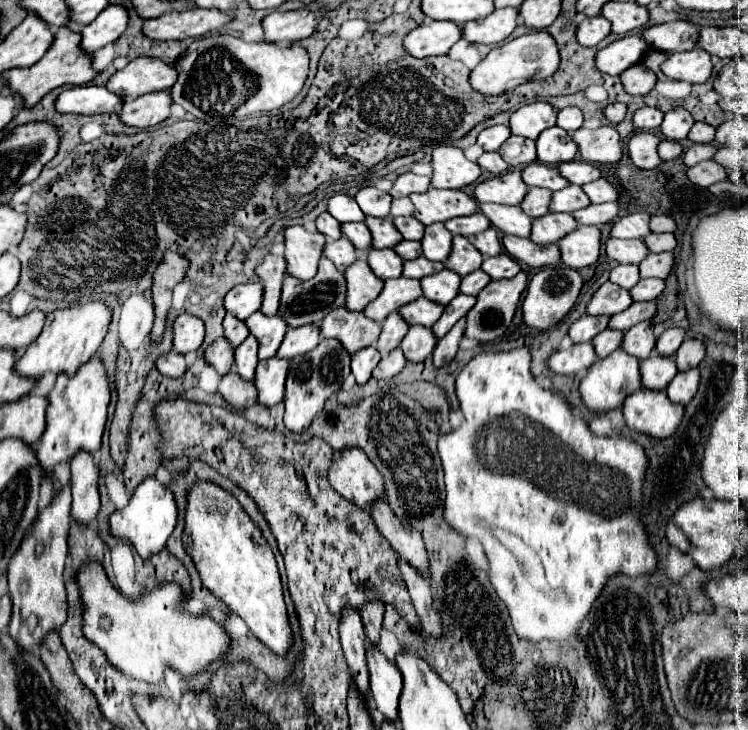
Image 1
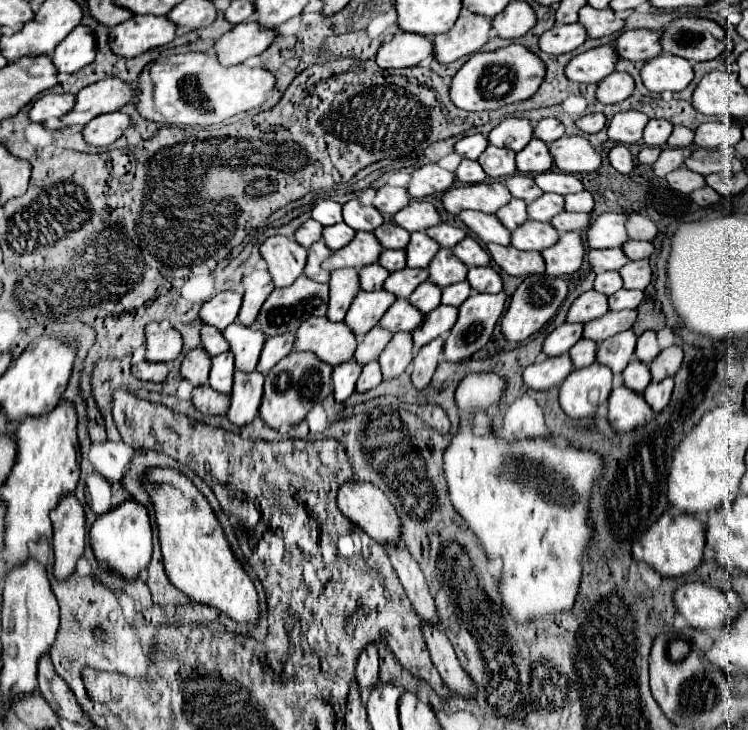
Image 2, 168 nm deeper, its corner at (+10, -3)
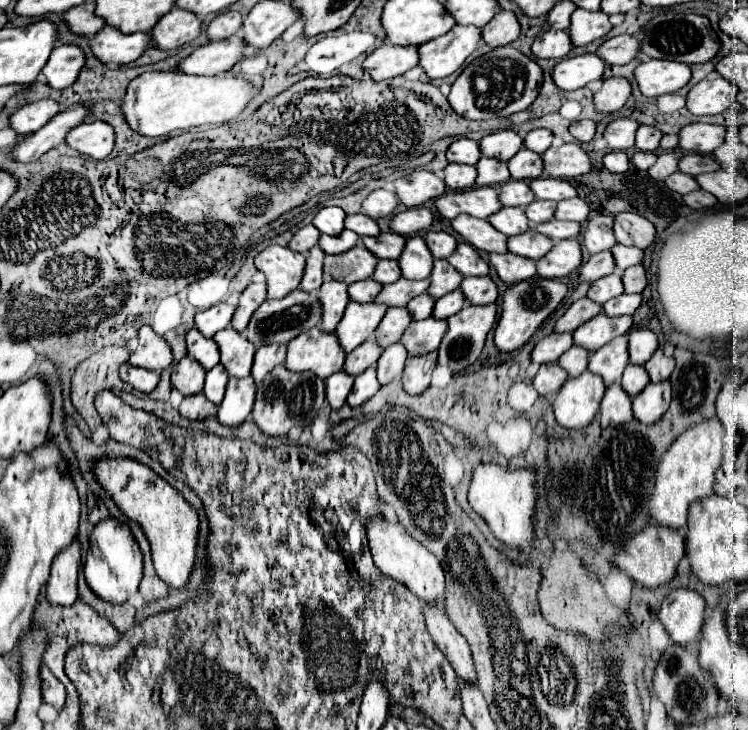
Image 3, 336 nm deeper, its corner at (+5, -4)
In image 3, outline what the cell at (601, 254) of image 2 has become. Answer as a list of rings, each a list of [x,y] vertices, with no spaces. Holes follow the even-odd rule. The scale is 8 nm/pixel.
[[[599,252],[599,254],[593,254],[589,262],[585,262],[579,268],[579,278],[585,282],[595,282],[603,276],[609,276],[611,272],[615,272],[615,260],[611,252]]]

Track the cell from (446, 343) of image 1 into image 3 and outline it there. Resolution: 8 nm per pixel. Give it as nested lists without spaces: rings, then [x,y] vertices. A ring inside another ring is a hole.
[[[437,352],[409,358],[403,368],[403,374],[401,374],[403,390],[411,396],[425,392],[429,388],[431,372],[435,370],[435,366],[437,366]]]

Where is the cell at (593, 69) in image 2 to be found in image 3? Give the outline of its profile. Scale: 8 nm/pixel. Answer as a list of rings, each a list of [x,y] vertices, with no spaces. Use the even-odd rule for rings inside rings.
[[[583,54],[561,60],[553,68],[551,78],[555,86],[559,86],[561,90],[577,90],[593,80],[601,80],[603,70],[605,70],[605,62],[599,56]]]

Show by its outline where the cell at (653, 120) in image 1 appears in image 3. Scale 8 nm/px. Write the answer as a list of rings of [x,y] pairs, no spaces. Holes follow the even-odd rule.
[[[619,118],[607,124],[603,138],[607,140],[607,146],[611,150],[627,150],[635,146],[635,132],[639,124],[629,118]]]

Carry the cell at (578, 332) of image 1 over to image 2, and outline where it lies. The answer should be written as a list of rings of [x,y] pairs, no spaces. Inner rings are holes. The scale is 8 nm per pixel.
[[[562,323],[546,337],[542,351],[550,357],[568,353],[578,343],[580,337],[582,337],[582,323]]]

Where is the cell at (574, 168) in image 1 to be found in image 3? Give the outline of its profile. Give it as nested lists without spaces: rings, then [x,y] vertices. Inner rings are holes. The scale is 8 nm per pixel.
[[[535,178],[529,182],[529,188],[533,190],[535,198],[539,200],[567,200],[567,198],[575,198],[577,192],[575,188],[561,178]]]

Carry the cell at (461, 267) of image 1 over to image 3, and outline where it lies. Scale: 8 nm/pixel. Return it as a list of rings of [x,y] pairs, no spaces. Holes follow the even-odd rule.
[[[435,260],[429,280],[431,280],[431,286],[427,288],[427,294],[437,300],[437,298],[457,290],[463,276],[459,272],[455,272],[455,268],[451,268],[451,264],[447,260]]]

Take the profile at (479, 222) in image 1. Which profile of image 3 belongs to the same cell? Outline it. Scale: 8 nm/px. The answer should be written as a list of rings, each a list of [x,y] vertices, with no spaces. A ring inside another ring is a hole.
[[[427,232],[423,238],[425,238],[427,248],[433,254],[433,258],[445,260],[451,256],[451,252],[455,252],[457,240],[447,232]]]

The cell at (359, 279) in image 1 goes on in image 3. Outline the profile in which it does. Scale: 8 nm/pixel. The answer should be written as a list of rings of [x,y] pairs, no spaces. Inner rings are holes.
[[[337,280],[323,282],[321,288],[319,288],[319,302],[321,302],[321,308],[323,308],[319,328],[323,332],[333,332],[337,328],[347,304],[349,304],[347,284],[341,284]]]

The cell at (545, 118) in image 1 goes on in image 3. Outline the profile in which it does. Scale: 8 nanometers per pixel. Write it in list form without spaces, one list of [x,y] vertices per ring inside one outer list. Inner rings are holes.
[[[499,130],[499,132],[487,134],[479,142],[483,156],[503,160],[503,162],[513,158],[521,150],[521,146],[523,146],[523,138],[513,130]]]

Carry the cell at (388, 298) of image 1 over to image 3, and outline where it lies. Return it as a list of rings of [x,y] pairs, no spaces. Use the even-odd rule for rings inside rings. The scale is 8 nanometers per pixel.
[[[349,302],[341,322],[337,324],[337,328],[333,332],[337,336],[343,352],[349,354],[359,344],[363,344],[375,332],[375,328],[379,326],[385,312],[387,312],[385,304]]]

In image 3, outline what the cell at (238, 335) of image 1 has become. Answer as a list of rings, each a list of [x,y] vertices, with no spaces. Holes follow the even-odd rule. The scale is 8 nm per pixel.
[[[191,328],[187,332],[187,356],[199,360],[199,364],[205,366],[205,370],[219,364],[219,352],[217,352],[217,346],[213,344],[215,342],[211,338],[201,336],[197,328]]]

